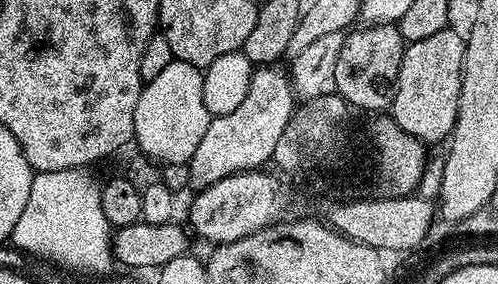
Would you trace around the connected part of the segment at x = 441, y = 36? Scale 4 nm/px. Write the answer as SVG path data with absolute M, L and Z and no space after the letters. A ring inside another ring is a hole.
M454 27L436 31L428 39L407 44L404 59L400 63L400 75L396 79L394 101L388 113L394 122L417 141L445 142L454 131L456 111L460 103L460 75L466 46L463 34Z

